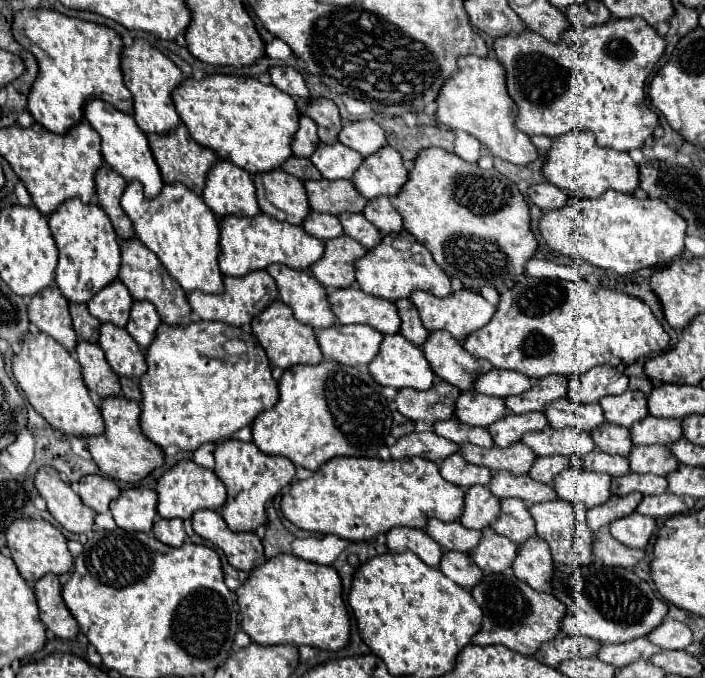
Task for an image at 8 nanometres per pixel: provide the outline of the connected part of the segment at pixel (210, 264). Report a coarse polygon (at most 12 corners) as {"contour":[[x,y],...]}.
{"contour":[[182,183],[122,193],[136,237],[184,291],[222,293],[220,229]]}

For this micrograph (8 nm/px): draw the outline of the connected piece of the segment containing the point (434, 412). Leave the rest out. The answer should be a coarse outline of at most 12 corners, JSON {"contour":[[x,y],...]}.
{"contour":[[436,381],[428,391],[400,389],[394,403],[412,421],[454,415],[458,387]]}

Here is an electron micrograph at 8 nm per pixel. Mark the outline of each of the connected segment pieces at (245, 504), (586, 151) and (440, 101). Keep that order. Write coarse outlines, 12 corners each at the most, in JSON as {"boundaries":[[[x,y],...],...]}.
{"boundaries":[[[238,439],[216,443],[214,473],[232,531],[266,523],[294,463]],[[592,131],[552,139],[542,175],[570,197],[632,193],[638,165]],[[464,55],[440,87],[436,117],[494,157],[538,159],[516,129],[504,67]]]}

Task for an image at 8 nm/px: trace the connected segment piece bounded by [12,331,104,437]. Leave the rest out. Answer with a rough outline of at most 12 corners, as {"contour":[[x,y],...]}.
{"contour":[[50,335],[22,337],[12,373],[62,435],[104,431],[80,363]]}

